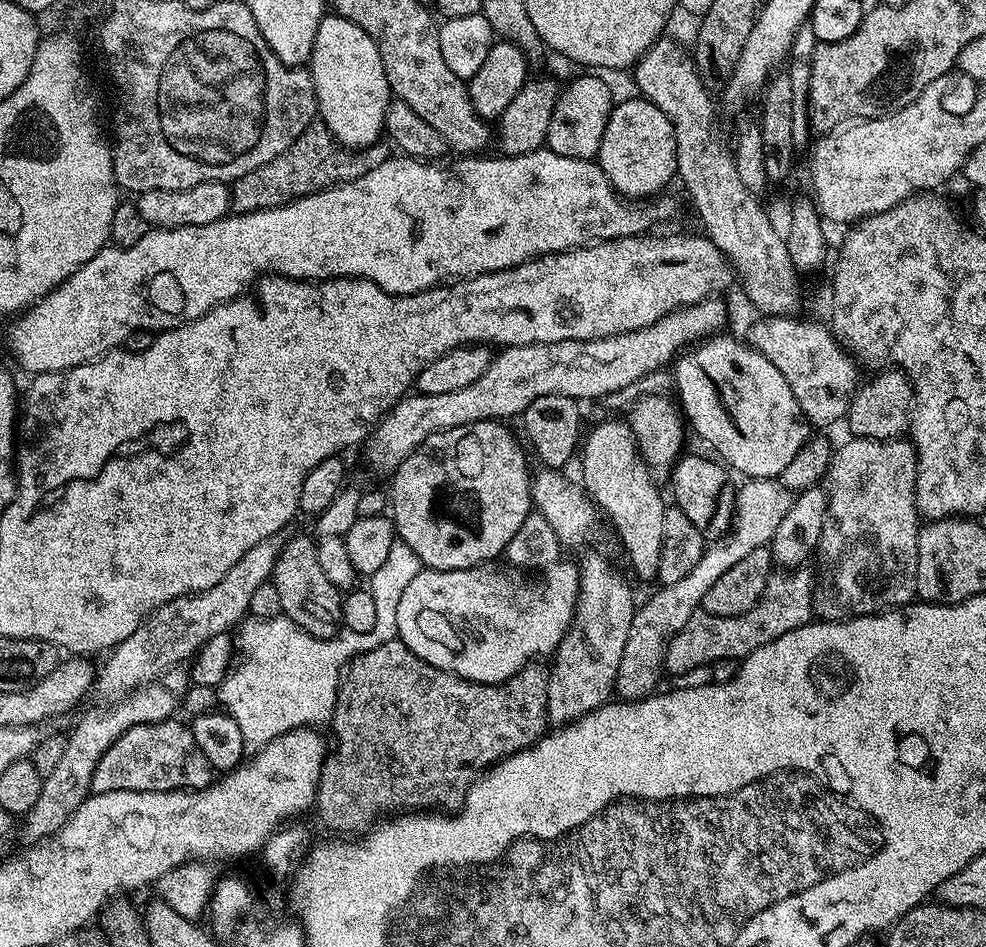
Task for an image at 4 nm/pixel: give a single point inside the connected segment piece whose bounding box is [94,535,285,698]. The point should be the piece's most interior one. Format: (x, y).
(155, 648)

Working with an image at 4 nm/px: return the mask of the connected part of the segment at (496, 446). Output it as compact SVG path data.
M499 419L495 420L479 420L473 424L463 424L462 426L454 426L453 428L447 428L441 432L435 432L430 434L430 438L426 438L426 442L422 442L417 446L417 448L407 456L400 467L396 469L395 472L391 473L390 480L392 480L392 488L390 487L390 519L393 524L396 525L396 534L399 539L406 542L406 546L410 546L410 550L414 550L414 554L418 554L421 565L424 568L433 568L434 570L466 570L467 568L479 568L481 566L487 565L496 555L503 553L507 549L510 538L514 538L514 534L518 534L518 526L522 526L522 522L528 517L528 513L533 511L534 505L532 503L532 476L530 471L528 472L528 460L524 457L524 452L520 449L520 444L518 441L512 437L512 432L507 428L507 423L501 422Z

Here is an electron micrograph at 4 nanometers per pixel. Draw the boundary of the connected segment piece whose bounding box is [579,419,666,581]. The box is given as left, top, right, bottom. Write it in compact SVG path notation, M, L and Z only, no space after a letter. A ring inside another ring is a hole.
M623 419L604 420L592 433L585 435L582 440L582 454L579 457L580 472L583 487L592 497L597 509L608 511L616 532L620 535L620 544L628 555L628 564L632 572L640 580L653 580L658 577L658 562L662 558L662 526L664 525L664 510L666 501L660 497L656 484L652 481L653 469L644 463L640 449L636 447L636 439L632 433L632 427Z

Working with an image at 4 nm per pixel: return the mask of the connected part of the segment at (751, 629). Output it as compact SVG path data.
M801 566L781 571L768 581L764 597L750 611L737 616L712 616L700 610L682 626L682 630L668 643L664 654L665 669L680 676L691 668L700 668L703 664L712 664L715 660L733 660L739 662L750 655L758 646L766 646L766 642L774 642L774 638L782 638L782 634L790 634L790 630L798 630L813 619L812 593L814 576Z

